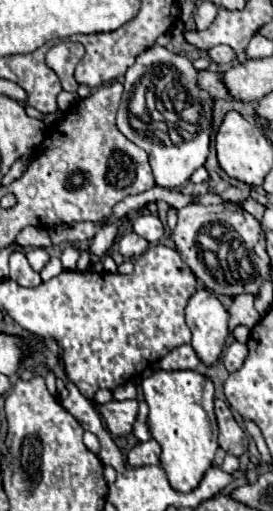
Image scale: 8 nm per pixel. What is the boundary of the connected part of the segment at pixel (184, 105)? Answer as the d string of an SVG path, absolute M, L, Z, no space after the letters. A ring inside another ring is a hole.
M150 47L142 55L136 57L136 63L126 71L124 81L124 93L118 109L118 129L120 133L130 139L134 145L144 149L150 157L150 165L154 171L154 179L158 187L172 189L184 185L190 175L204 165L208 151L210 151L210 135L212 135L212 117L214 117L214 101L208 91L204 91L198 85L198 71L194 69L192 61L184 55L178 55L166 47ZM138 87L144 87L146 103L140 107L140 111L134 111L134 91Z

